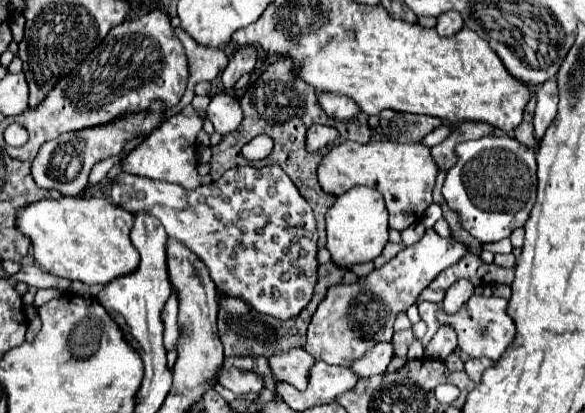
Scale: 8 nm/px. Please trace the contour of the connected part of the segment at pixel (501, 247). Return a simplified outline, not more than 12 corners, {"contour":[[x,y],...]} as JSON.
{"contour":[[510,238],[483,244],[482,249],[508,254],[513,247]]}

